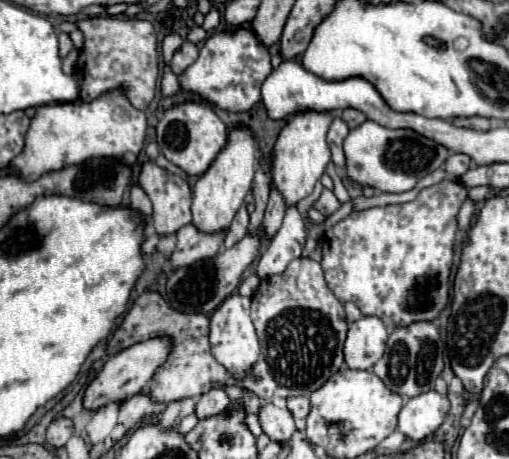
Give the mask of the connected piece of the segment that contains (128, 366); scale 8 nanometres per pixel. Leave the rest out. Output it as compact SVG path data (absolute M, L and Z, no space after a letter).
M156 337L148 339L144 343L132 345L118 355L108 357L104 367L98 371L98 375L92 379L92 383L84 391L84 409L100 409L110 403L122 403L124 399L130 399L148 387L150 379L154 377L156 367L160 367L166 361L166 355L170 353L170 339L168 337Z

